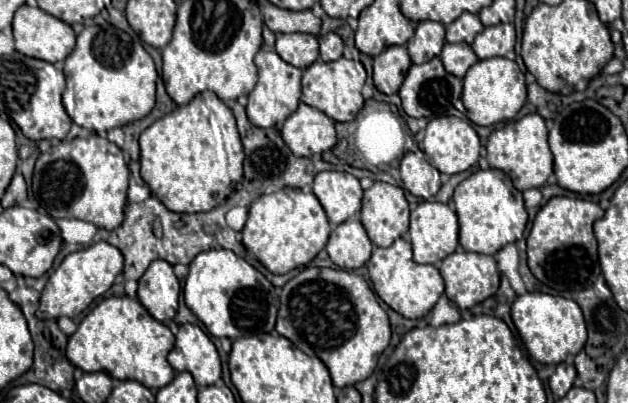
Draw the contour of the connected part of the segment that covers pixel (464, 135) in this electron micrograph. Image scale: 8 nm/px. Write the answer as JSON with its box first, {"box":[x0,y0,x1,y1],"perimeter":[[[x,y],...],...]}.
{"box":[423,116,481,176],"perimeter":[[[439,116],[439,118],[433,118],[425,128],[423,150],[439,172],[451,176],[451,174],[465,172],[473,164],[477,164],[481,154],[481,142],[467,119],[457,118],[457,116]]]}

